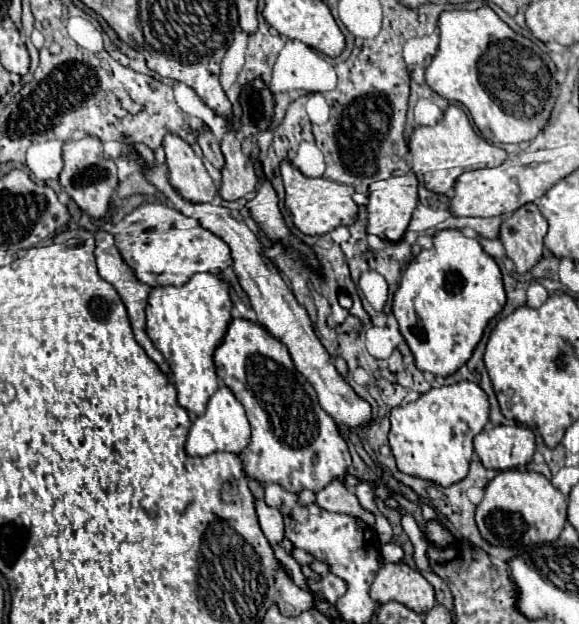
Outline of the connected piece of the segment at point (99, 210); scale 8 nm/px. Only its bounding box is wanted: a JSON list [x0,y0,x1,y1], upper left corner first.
[59,136,117,220]

